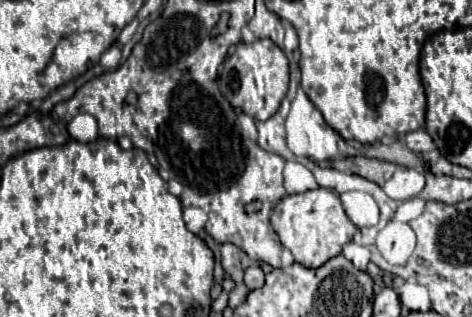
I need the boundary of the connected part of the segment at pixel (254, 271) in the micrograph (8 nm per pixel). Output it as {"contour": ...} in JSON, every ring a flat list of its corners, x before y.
{"contour":[[251,266,245,270,245,284,249,290,255,290,255,288,261,288,265,282,265,274,259,266]]}

